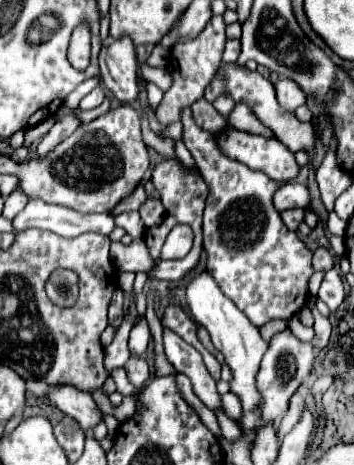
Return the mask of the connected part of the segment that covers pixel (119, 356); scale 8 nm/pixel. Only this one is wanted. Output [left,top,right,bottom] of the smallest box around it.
[104,301,136,371]

